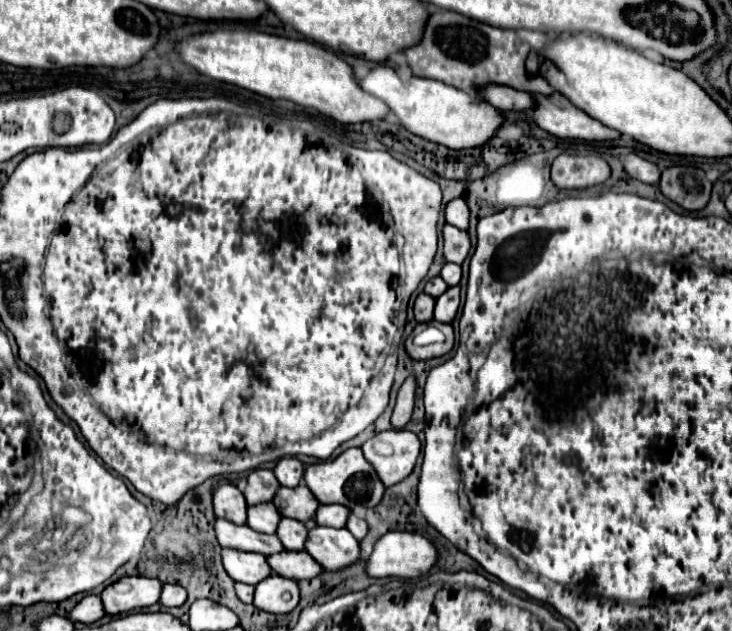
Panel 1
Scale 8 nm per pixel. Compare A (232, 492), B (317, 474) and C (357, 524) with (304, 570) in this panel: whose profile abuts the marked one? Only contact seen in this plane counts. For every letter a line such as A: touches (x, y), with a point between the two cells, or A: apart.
A: apart
B: apart
C: apart

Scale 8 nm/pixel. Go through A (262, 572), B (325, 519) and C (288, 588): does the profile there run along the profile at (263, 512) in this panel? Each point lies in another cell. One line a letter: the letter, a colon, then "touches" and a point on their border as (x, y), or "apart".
A: apart
B: apart
C: apart

